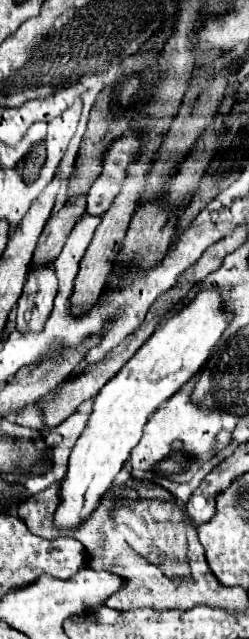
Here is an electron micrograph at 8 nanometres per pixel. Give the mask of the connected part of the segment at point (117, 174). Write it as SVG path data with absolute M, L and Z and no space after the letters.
M130 130L130 134L118 138L110 146L104 154L102 174L88 192L88 214L102 216L110 208L112 200L120 192L120 186L124 184L126 168L136 156L136 150L140 150L140 134L136 134L136 130Z

